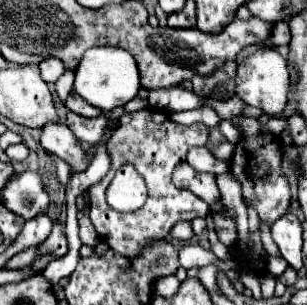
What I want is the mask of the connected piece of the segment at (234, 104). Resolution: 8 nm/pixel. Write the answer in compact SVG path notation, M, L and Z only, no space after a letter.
M235 95L227 101L217 101L206 99L203 106L208 106L214 109L220 119L230 120L232 117L243 115L243 101Z

